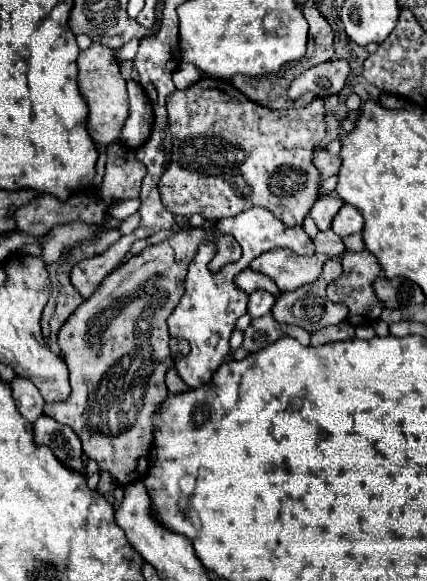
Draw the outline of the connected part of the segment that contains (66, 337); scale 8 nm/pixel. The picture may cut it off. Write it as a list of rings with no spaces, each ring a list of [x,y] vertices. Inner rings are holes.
[[[206,222],[202,228],[178,230],[170,240],[148,246],[142,254],[132,256],[128,262],[116,268],[88,300],[76,308],[76,312],[58,332],[62,358],[70,370],[72,394],[62,404],[46,404],[44,414],[58,420],[60,424],[68,424],[80,436],[84,454],[98,462],[100,472],[110,472],[110,476],[120,484],[138,482],[148,472],[148,452],[152,446],[152,412],[156,412],[156,406],[168,396],[164,374],[172,366],[166,318],[180,302],[184,294],[186,268],[212,226],[214,222]],[[112,328],[120,328],[120,334],[116,336]]]

